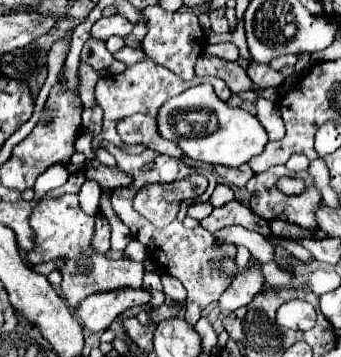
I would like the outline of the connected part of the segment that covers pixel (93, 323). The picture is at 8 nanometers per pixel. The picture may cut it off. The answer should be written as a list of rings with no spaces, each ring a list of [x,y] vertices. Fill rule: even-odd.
[[[121,288],[121,290],[113,290],[113,292],[99,292],[99,294],[85,298],[83,302],[79,302],[75,314],[79,316],[81,324],[87,330],[103,332],[127,308],[143,306],[147,302],[151,302],[151,296],[143,288],[139,288],[139,290]]]

